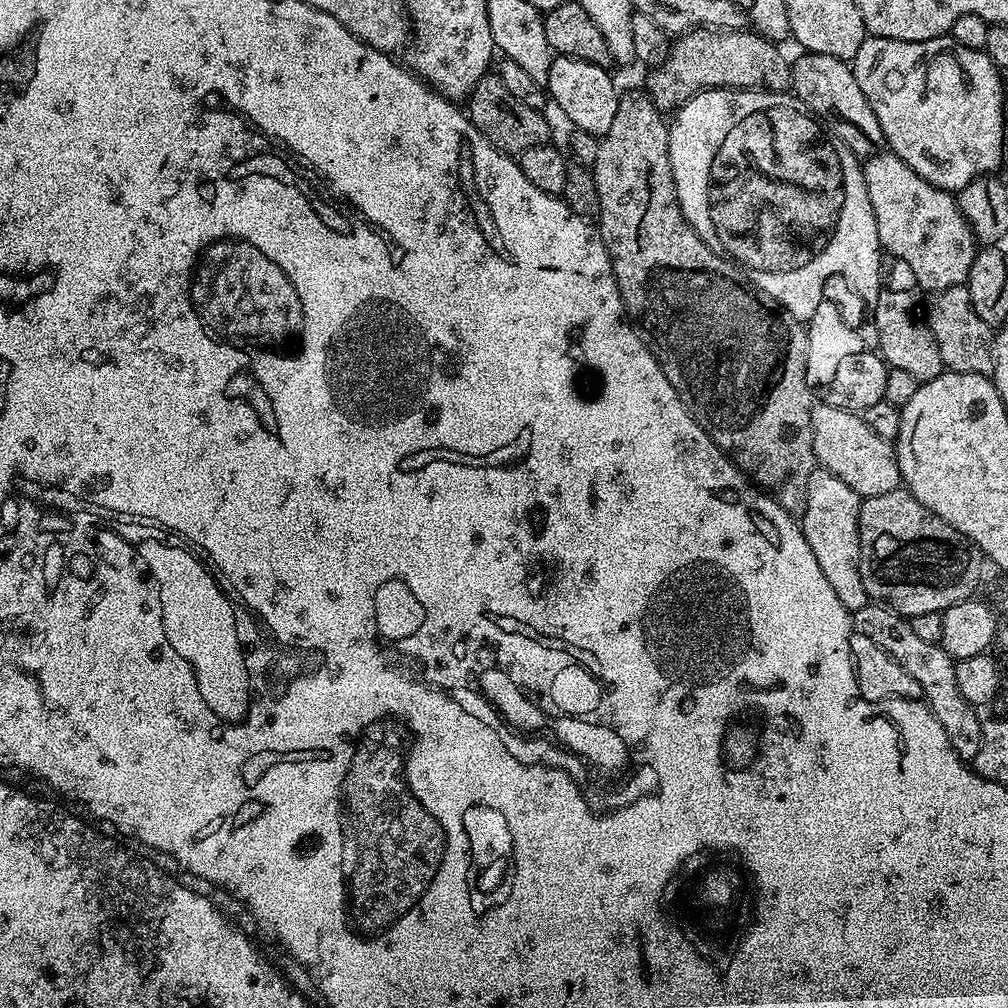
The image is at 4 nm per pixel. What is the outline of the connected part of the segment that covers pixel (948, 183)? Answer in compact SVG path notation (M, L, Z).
M951 34L930 38L929 40L895 40L881 36L865 35L862 46L858 46L858 54L851 60L850 67L862 94L866 94L866 102L870 102L870 110L874 110L874 118L878 118L878 126L882 126L884 144L887 151L894 153L918 178L926 178L930 186L941 188L953 194L959 194L974 178L987 176L997 171L996 167L1004 160L1004 80L1001 69L995 62L978 48L956 44Z

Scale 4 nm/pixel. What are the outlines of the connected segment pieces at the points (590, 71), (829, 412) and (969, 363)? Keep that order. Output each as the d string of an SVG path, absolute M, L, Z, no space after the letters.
M556 56L550 66L547 95L560 107L560 112L572 123L573 129L581 128L595 136L604 136L614 126L614 114L618 114L620 92L612 81L611 71L597 64L582 62L578 58Z
M817 403L812 409L812 449L819 467L830 470L830 474L838 474L838 478L862 498L890 494L890 490L901 487L893 441L878 438L878 434L866 426L861 413Z
M959 284L947 288L935 293L929 300L932 301L928 304L926 323L934 342L938 342L938 354L942 354L945 369L949 372L991 377L995 370L994 332L989 324L978 318L978 314L974 314L967 287Z

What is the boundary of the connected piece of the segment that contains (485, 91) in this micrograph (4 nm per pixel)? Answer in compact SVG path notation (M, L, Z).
M499 75L483 76L474 86L474 90L466 101L466 115L476 129L500 152L519 157L521 152L534 150L534 146L542 146L553 139L552 128L548 125L545 113L541 110L530 110L530 106L513 98L510 90L502 86Z

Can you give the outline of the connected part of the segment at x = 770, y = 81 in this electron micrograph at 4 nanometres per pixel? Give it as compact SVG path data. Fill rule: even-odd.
M698 28L691 32L683 33L679 38L673 39L671 41L668 56L665 60L655 65L651 69L652 72L648 76L648 85L646 85L646 91L649 96L652 97L653 102L656 107L661 110L675 110L681 108L686 101L690 98L694 98L699 92L703 92L706 88L738 88L741 90L763 90L765 92L788 92L792 86L792 65L790 63L789 57L784 57L782 53L779 52L777 45L771 40L767 40L765 36L759 36L755 30L713 30L710 28Z

